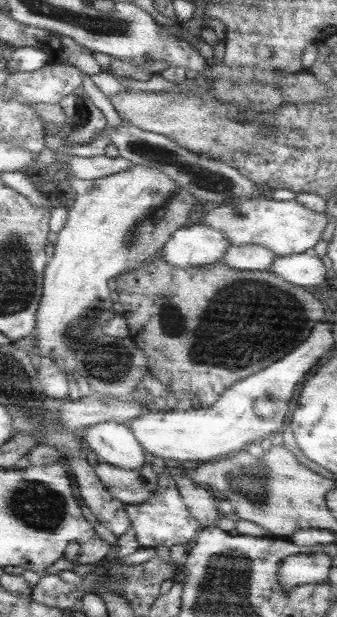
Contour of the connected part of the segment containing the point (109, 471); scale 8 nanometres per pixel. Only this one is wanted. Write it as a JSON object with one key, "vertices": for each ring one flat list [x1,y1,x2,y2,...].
{"vertices":[[146,462,136,472,120,470,110,464,98,464,96,470,114,498,124,502,126,506,136,506,144,504,144,500,150,500,150,496,158,488,158,476,150,468,150,462]]}

